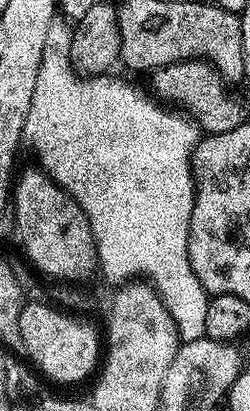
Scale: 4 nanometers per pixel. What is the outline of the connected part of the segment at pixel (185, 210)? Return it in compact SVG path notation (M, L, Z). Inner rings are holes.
M64 18L52 20L50 26L46 29L46 43L42 46L42 62L38 66L38 82L34 82L34 98L30 98L30 110L26 114L26 122L24 123L23 143L32 147L32 152L36 155L37 160L35 160L35 163L48 173L49 178L59 188L65 188L76 199L78 206L82 206L82 210L90 222L90 230L96 239L96 258L99 271L101 273L105 272L108 276L128 276L124 278L134 278L137 277L134 275L139 271L145 272L149 276L145 277L151 281L156 291L160 293L160 297L164 299L164 305L170 310L170 314L176 322L176 328L180 332L181 341L203 340L205 339L204 331L206 330L206 306L210 297L207 290L202 286L202 282L198 282L198 278L192 272L190 258L188 257L188 227L190 226L192 197L194 195L192 152L196 148L196 141L200 139L202 133L187 116L161 106L155 99L152 99L153 101L147 100L142 93L135 92L126 81L112 76L116 74L85 78L77 72L72 67L72 59L68 56L72 45L72 29L73 25Z

